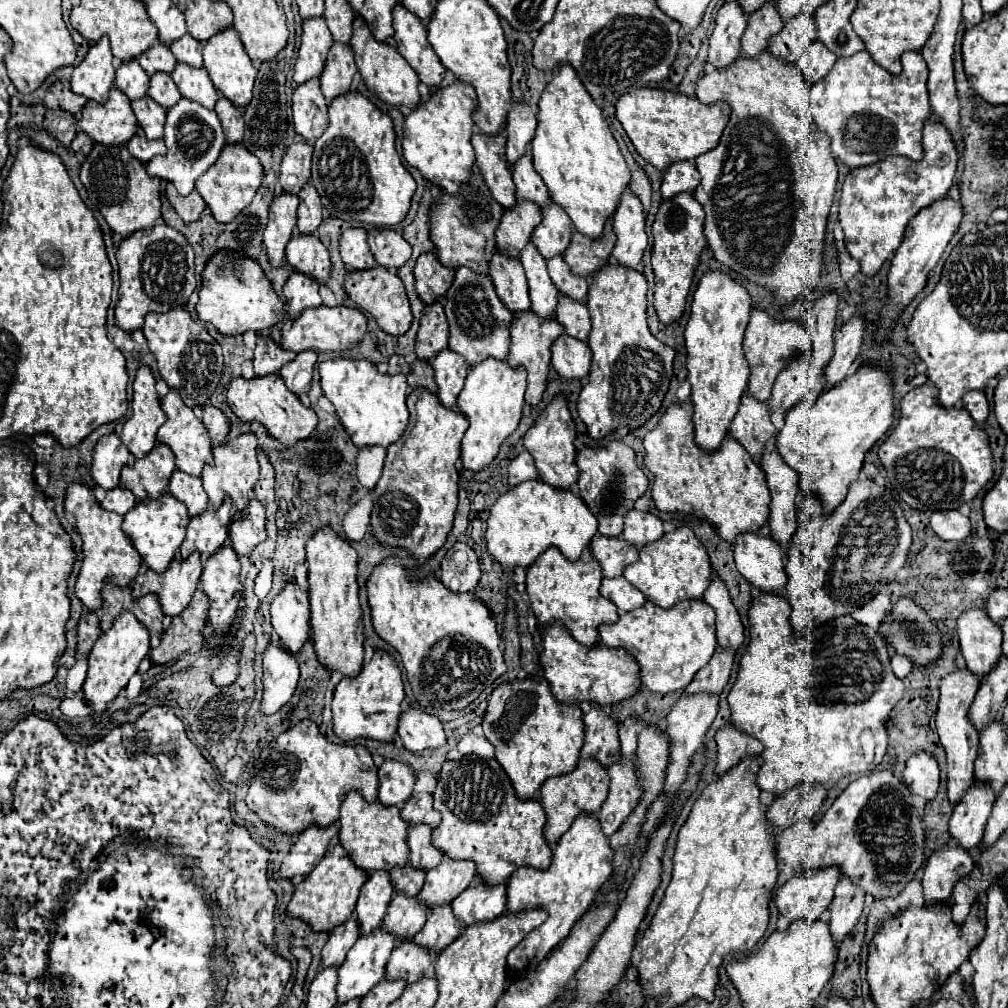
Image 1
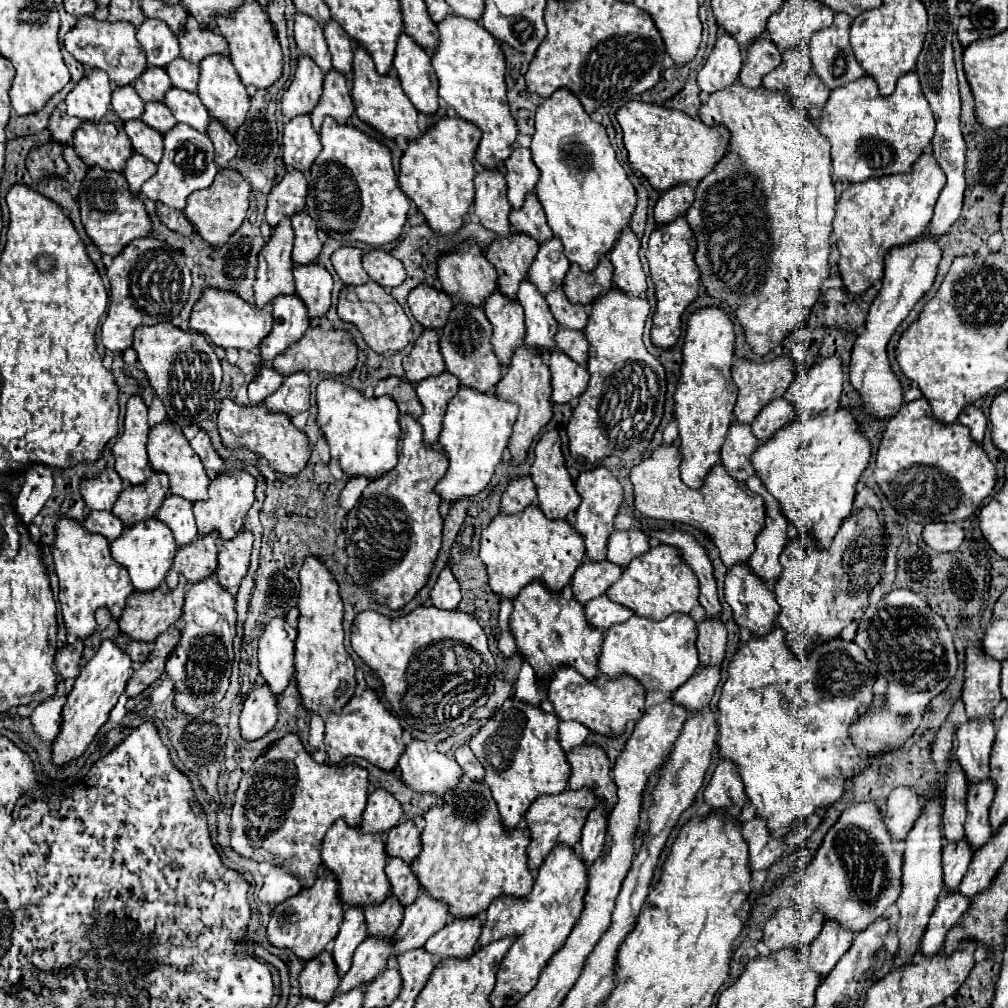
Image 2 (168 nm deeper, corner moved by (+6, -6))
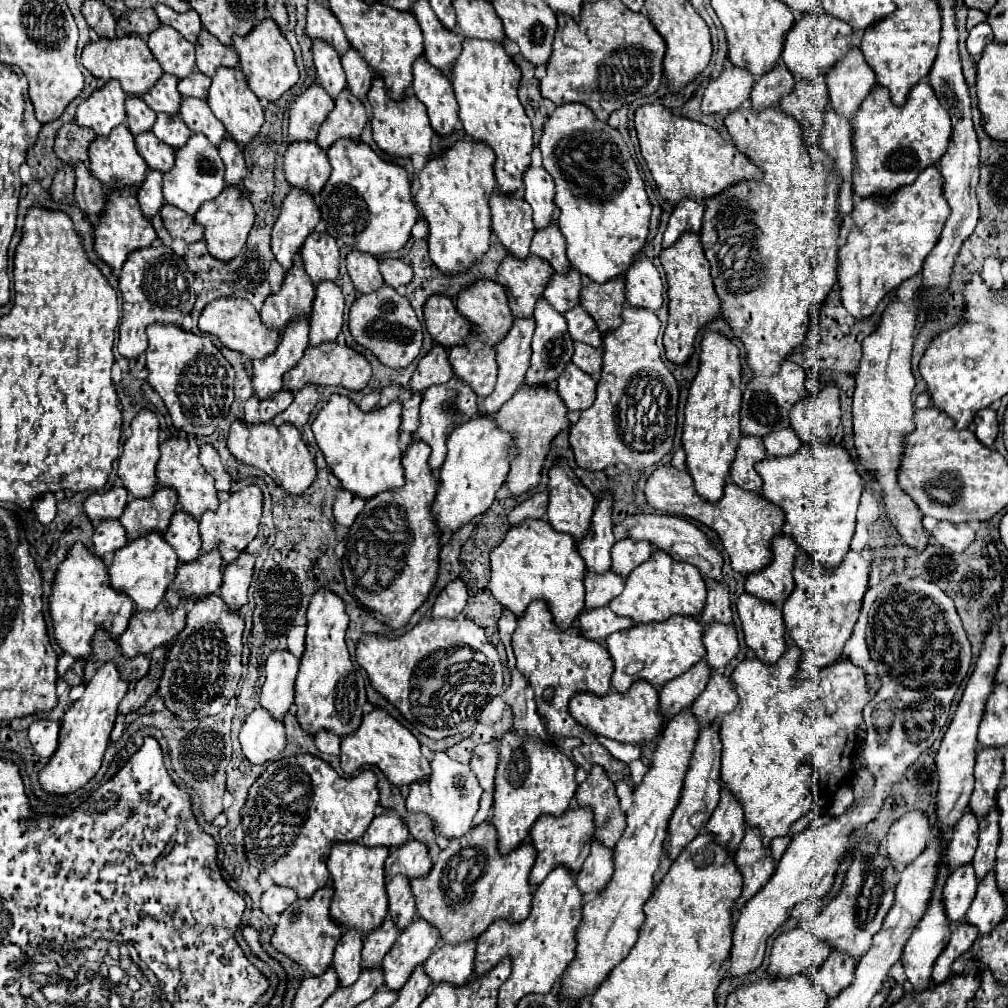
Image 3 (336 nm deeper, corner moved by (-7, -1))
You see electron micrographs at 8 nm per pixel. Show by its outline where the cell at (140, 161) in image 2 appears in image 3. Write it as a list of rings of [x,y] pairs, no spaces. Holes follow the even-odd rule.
[[[153,170],[147,172],[147,178],[137,192],[137,200],[145,218],[153,218],[161,210],[161,206],[165,204],[161,194],[161,174],[153,174]]]

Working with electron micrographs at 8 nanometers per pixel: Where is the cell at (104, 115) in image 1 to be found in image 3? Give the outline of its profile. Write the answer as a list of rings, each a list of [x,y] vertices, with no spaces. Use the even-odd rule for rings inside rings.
[[[125,124],[113,128],[109,138],[95,138],[89,146],[89,170],[109,190],[141,186],[147,174],[145,162],[137,154],[133,134]]]

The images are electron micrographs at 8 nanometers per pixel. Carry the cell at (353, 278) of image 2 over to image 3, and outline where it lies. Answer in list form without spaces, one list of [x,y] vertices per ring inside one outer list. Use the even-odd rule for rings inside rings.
[[[351,250],[347,254],[347,272],[359,294],[369,294],[383,286],[383,280],[379,274],[379,262],[375,258],[369,258],[369,254]]]

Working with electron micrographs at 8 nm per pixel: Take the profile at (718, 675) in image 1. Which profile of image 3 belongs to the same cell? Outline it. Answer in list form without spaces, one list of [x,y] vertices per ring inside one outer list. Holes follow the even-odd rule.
[[[705,580],[707,584],[707,604],[703,608],[703,624],[709,622],[727,622],[731,624],[731,600],[729,600],[729,588],[723,582]]]

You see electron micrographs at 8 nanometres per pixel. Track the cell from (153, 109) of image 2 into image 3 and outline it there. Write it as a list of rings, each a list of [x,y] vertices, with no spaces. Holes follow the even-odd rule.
[[[159,114],[157,116],[157,122],[151,130],[161,142],[165,142],[167,146],[179,150],[187,144],[187,140],[191,138],[191,130],[185,126],[185,122],[181,122],[179,116],[173,116],[169,118],[169,114]]]

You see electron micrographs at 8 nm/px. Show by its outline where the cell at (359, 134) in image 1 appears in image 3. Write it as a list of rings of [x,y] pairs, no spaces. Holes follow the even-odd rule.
[[[337,142],[337,146],[329,148],[327,156],[331,162],[331,178],[317,196],[327,232],[339,246],[351,246],[375,258],[401,250],[417,222],[417,208],[411,200],[407,172],[401,166],[381,160],[361,142]]]

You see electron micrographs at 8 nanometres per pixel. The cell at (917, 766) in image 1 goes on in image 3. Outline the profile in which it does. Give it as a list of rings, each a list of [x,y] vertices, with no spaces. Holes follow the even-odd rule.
[[[909,812],[891,826],[885,838],[885,856],[895,870],[903,870],[921,854],[921,850],[925,850],[929,838],[929,816]]]

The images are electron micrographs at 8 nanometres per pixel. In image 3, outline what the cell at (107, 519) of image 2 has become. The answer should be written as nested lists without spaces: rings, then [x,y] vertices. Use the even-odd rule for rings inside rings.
[[[101,522],[93,534],[93,554],[101,560],[109,558],[115,550],[127,544],[125,530],[121,530],[119,522]]]

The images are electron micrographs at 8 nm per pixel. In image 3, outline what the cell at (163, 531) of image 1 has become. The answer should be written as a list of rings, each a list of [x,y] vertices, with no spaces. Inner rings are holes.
[[[149,534],[149,538],[137,538],[137,542],[129,542],[125,548],[117,550],[109,566],[109,584],[121,594],[129,596],[137,612],[155,610],[163,602],[167,586],[173,582],[177,566],[177,554],[173,554],[173,548],[163,540],[163,536]]]

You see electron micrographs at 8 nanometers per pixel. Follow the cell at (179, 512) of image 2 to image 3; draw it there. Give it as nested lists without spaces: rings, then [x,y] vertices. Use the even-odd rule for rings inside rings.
[[[183,510],[173,514],[173,522],[163,534],[165,542],[175,550],[179,562],[193,562],[201,550],[201,536],[197,520],[189,518]]]

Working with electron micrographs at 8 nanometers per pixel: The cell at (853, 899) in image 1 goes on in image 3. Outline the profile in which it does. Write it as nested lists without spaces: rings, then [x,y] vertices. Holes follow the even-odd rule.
[[[829,954],[825,964],[815,972],[809,972],[809,978],[815,988],[827,994],[829,1000],[839,996],[845,988],[851,986],[855,974],[853,958],[843,958],[843,954]]]

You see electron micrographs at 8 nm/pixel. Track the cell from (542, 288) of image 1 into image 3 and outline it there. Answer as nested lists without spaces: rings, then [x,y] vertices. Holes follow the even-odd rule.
[[[541,298],[541,302],[537,302],[533,316],[535,316],[533,356],[531,356],[531,366],[525,374],[525,384],[527,386],[551,386],[553,382],[557,382],[557,378],[561,376],[565,366],[571,362],[573,340],[569,338],[565,318],[561,314],[557,314],[557,310],[553,310],[549,306],[549,302],[545,302],[545,298]]]

